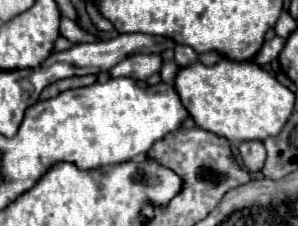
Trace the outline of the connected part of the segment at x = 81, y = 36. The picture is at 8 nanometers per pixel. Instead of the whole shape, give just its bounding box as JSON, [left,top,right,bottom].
[60,17,101,43]

